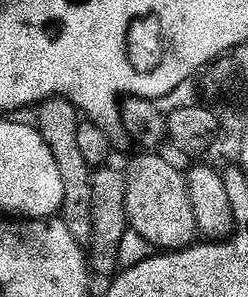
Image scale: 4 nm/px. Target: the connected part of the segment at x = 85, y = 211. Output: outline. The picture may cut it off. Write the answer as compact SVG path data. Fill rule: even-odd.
M46 98L35 107L36 119L34 125L36 130L46 140L46 148L54 152L54 160L58 163L58 173L62 176L62 188L64 199L59 217L70 228L70 236L81 244L92 241L92 176L93 167L89 166L82 152L78 148L78 128L82 121L82 115L76 109L76 105L67 102L65 98Z

